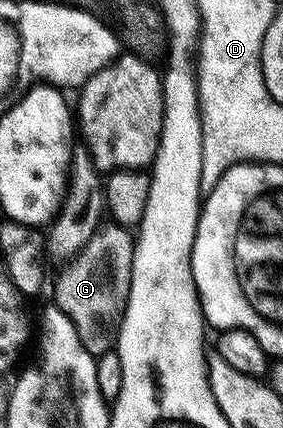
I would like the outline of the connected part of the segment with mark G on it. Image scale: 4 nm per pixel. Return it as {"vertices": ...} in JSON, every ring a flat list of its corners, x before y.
{"vertices":[[102,224,57,277,52,300,63,311,63,315,71,319,83,347,87,347,87,351,96,358,114,348,117,330,121,328,121,320,125,317,134,244,134,234,126,226]]}

